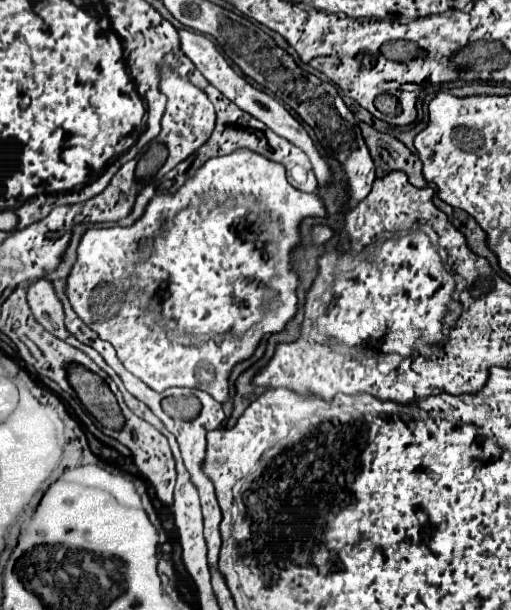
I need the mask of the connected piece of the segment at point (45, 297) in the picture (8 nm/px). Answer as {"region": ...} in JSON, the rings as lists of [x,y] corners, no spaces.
{"region":[[[36,280],[36,284],[32,284],[26,292],[30,310],[34,314],[34,318],[56,338],[68,342],[70,346],[76,346],[78,350],[88,352],[88,346],[78,342],[74,336],[68,334],[68,330],[64,328],[64,310],[60,300],[54,294],[52,282],[50,280]]]}

